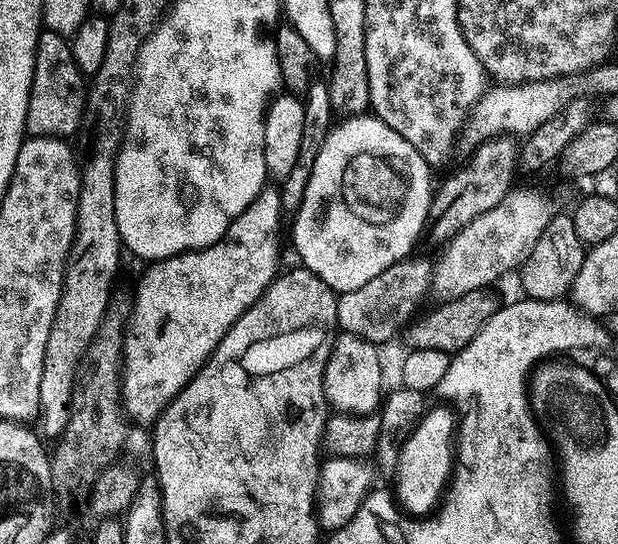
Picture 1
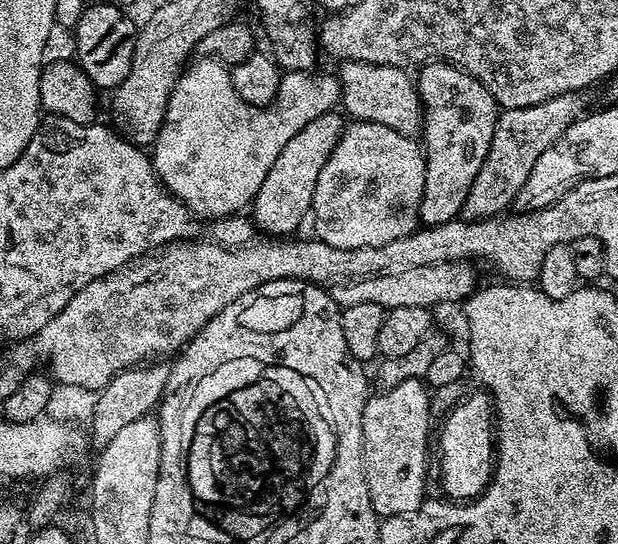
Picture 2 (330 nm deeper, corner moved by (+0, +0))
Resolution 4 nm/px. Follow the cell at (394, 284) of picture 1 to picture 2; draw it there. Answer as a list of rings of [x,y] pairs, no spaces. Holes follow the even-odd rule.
[[[568,93],[558,98],[547,99],[538,106],[503,109],[497,115],[490,150],[483,160],[482,168],[475,176],[466,202],[463,203],[461,219],[468,221],[493,219],[505,213],[515,203],[518,190],[525,184],[538,158],[583,113],[581,98],[579,93]]]

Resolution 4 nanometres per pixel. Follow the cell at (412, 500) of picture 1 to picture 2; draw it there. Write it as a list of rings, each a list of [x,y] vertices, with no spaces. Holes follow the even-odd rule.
[[[473,391],[457,408],[443,417],[440,428],[440,484],[452,502],[471,502],[488,486],[494,471],[494,405],[487,391]]]

